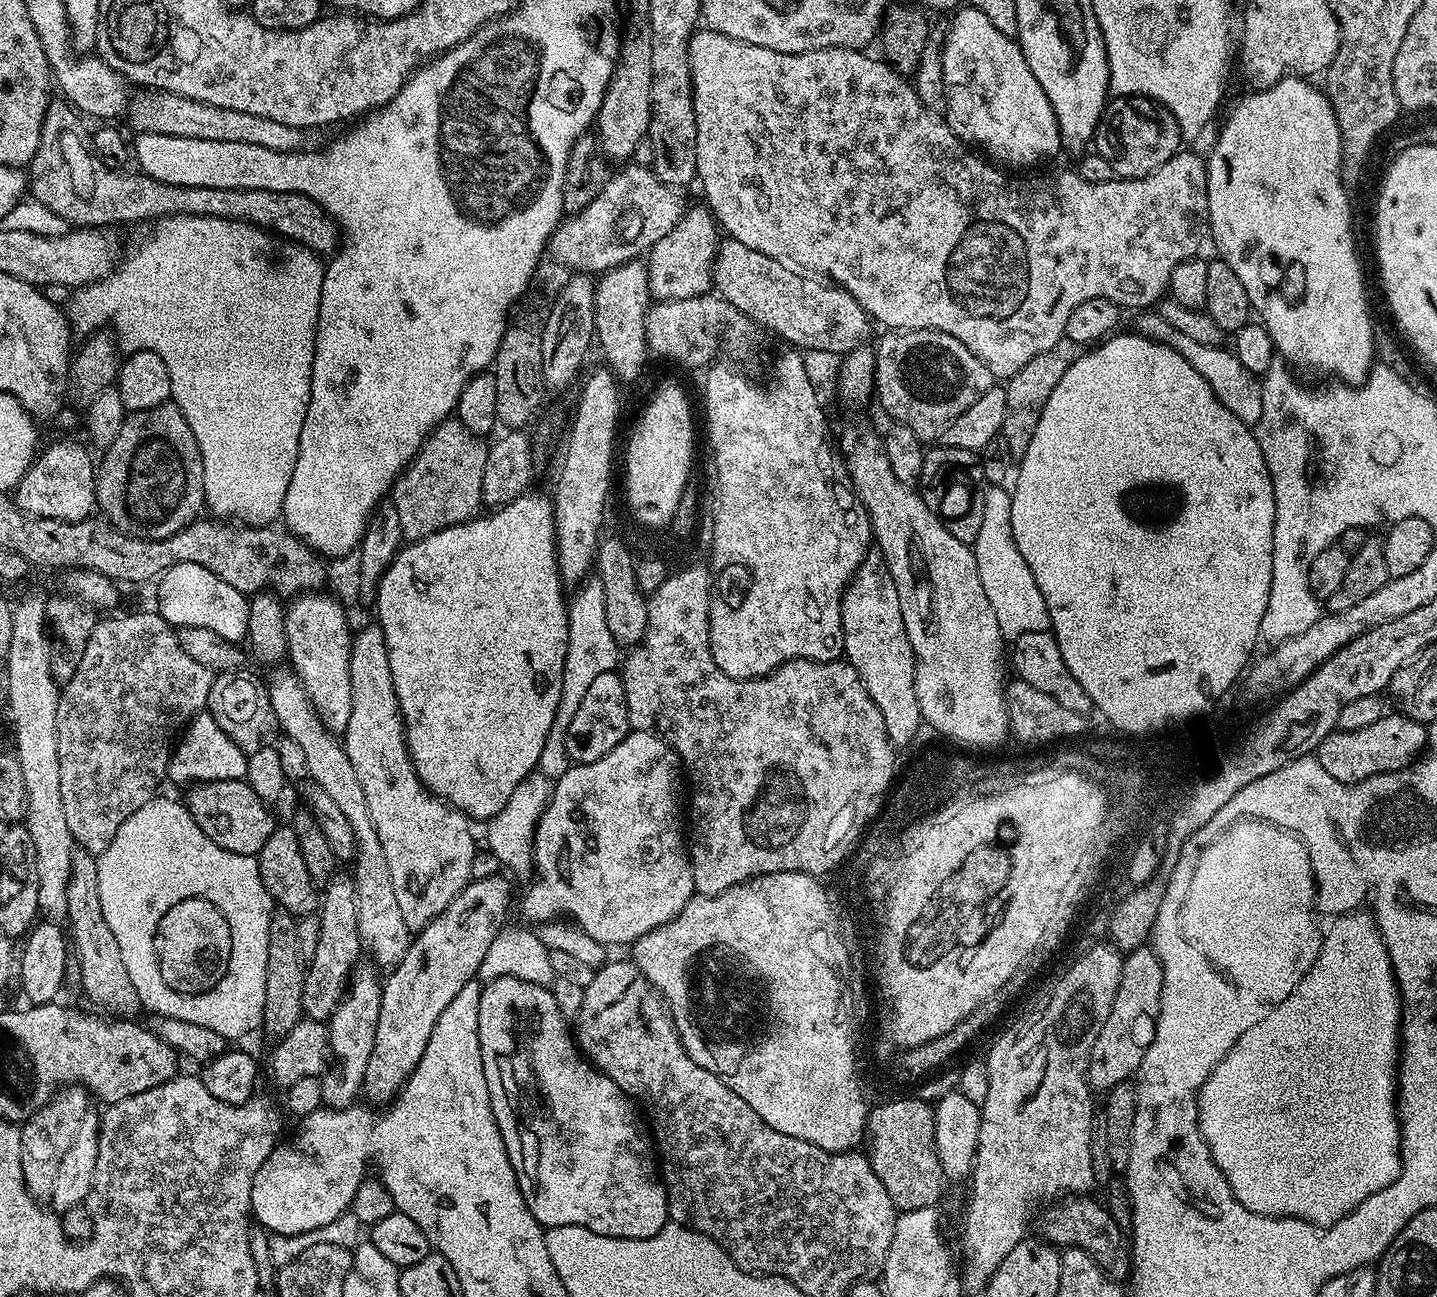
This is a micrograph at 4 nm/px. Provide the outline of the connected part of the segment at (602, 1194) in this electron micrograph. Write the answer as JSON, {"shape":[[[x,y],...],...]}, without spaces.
{"shape":[[[516,975],[498,977],[497,980],[485,983],[480,989],[478,1002],[478,1046],[482,1050],[482,1070],[486,1074],[486,1086],[490,1090],[494,1118],[498,1122],[502,1142],[506,1142],[506,1154],[510,1154],[510,1162],[516,1171],[522,1198],[526,1198],[530,1214],[534,1214],[534,1218],[541,1226],[545,1229],[554,1226],[582,1226],[594,1230],[594,1234],[623,1240],[645,1240],[663,1230],[664,1225],[670,1220],[668,1195],[658,1171],[654,1141],[649,1129],[632,1097],[625,1094],[605,1072],[599,1072],[595,1064],[582,1055],[569,1021],[565,1020],[562,1010],[558,1010],[558,1002],[554,1002],[551,987],[535,984]]]}

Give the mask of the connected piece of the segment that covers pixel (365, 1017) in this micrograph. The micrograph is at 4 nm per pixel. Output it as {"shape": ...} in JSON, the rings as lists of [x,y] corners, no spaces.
{"shape":[[[372,966],[357,967],[353,971],[344,999],[326,1021],[328,1026],[328,1046],[334,1063],[320,1077],[322,1105],[326,1108],[351,1108],[357,1103],[364,1086],[366,1066],[370,1062],[370,1050],[374,1050],[374,1034],[378,1030],[378,1014],[382,1006],[381,977]]]}

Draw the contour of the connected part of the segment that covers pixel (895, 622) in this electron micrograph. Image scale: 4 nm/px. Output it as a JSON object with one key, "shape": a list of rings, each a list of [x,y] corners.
{"shape":[[[870,550],[864,555],[864,561],[840,598],[840,613],[844,631],[843,655],[848,664],[854,666],[858,678],[862,678],[866,694],[874,698],[874,706],[882,710],[886,734],[893,745],[910,743],[916,731],[922,728],[916,693],[916,655],[906,634],[896,583],[878,550]]]}

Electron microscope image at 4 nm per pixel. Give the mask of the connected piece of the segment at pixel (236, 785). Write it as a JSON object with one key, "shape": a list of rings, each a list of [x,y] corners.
{"shape":[[[245,779],[200,782],[189,787],[187,792],[188,813],[194,818],[194,822],[198,822],[206,838],[218,842],[218,846],[234,854],[244,856],[244,844],[240,844],[240,832],[244,832],[244,828],[248,828],[248,840],[256,840],[256,844],[264,844],[266,838],[270,838],[270,834],[274,834],[278,826],[278,820],[268,813],[271,812],[269,805],[254,794],[254,790]]]}

